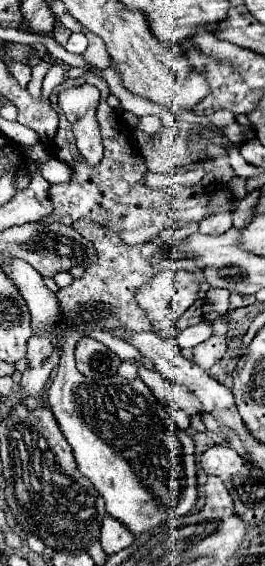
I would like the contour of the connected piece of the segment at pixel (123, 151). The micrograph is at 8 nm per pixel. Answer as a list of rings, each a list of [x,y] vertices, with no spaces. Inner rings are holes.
[[[90,72],[77,79],[67,79],[62,85],[54,89],[50,96],[52,108],[58,112],[60,124],[56,130],[56,136],[52,140],[54,146],[54,158],[66,162],[72,170],[70,182],[64,184],[50,184],[50,200],[54,206],[52,216],[48,216],[50,222],[58,222],[64,226],[74,226],[78,220],[90,220],[98,226],[104,226],[120,236],[124,244],[142,244],[152,238],[158,238],[160,232],[168,226],[184,226],[188,222],[200,222],[206,214],[206,204],[208,204],[208,192],[200,184],[194,186],[180,186],[174,184],[170,188],[154,190],[148,188],[144,182],[144,176],[148,172],[148,166],[140,152],[130,144],[130,130],[126,128],[124,136],[124,122],[118,116],[118,132],[116,132],[116,114],[114,110],[106,104],[110,90],[108,84]],[[92,82],[100,90],[100,104],[98,104],[98,124],[100,124],[100,134],[102,134],[102,144],[104,144],[104,160],[100,162],[100,168],[86,168],[82,164],[80,152],[76,150],[74,134],[72,134],[72,125],[58,108],[57,91],[64,88],[79,86],[83,83]]]

